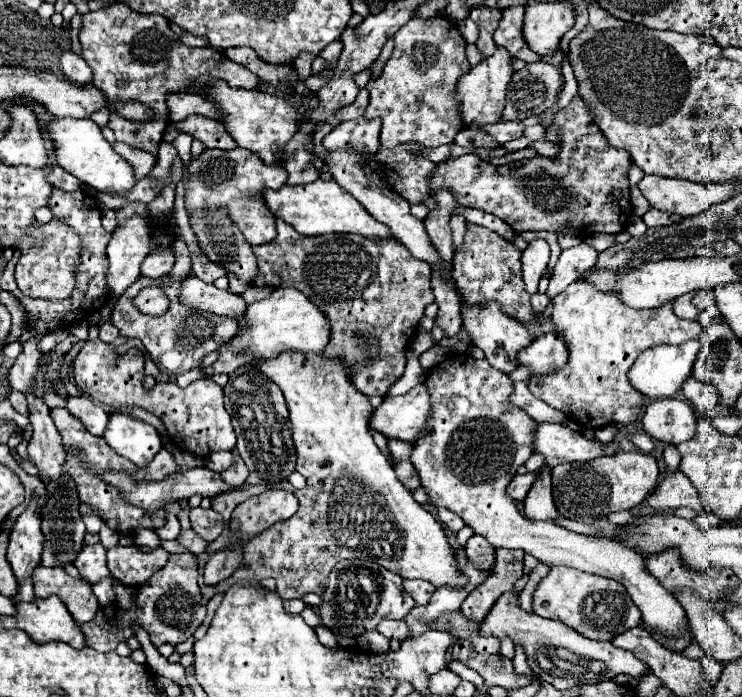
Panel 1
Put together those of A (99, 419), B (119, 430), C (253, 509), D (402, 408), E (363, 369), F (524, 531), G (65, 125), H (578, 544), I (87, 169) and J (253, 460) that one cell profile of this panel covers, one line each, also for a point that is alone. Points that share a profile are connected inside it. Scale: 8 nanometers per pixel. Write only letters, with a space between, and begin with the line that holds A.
A
B
C
D
E
F H
G I
J

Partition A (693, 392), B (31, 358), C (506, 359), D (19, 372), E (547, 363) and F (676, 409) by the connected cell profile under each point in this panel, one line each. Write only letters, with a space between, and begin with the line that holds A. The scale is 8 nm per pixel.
A
B D
C
E
F

